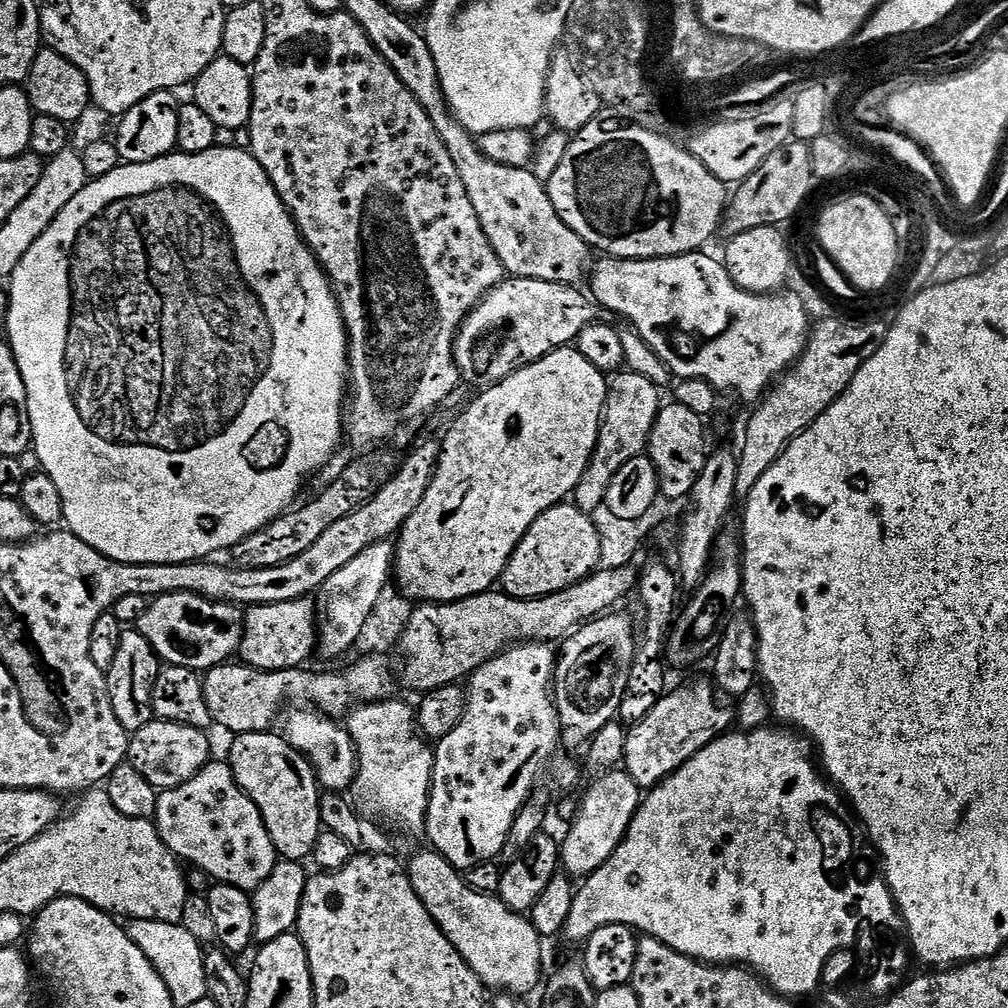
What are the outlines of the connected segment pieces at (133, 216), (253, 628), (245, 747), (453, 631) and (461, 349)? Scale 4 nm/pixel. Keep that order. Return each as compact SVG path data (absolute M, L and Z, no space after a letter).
M217 146L190 154L189 152L175 151L170 156L154 158L150 162L141 164L121 163L119 167L110 170L105 176L97 176L89 179L87 186L78 190L70 202L66 202L66 210L50 222L50 226L30 246L26 258L18 262L14 274L7 285L8 290L8 327L7 343L11 345L13 358L17 362L17 368L21 374L21 380L25 384L25 394L28 399L29 424L32 427L31 447L36 450L36 456L40 459L39 467L54 482L58 488L58 494L62 498L64 507L63 523L67 531L74 533L82 542L89 544L94 550L98 550L103 556L109 556L111 560L117 560L123 564L191 564L212 558L215 552L227 553L235 544L242 542L250 534L262 530L284 515L297 503L296 495L304 488L308 476L312 476L332 455L336 447L342 444L346 433L344 420L346 418L346 391L347 379L347 345L348 337L344 329L344 320L341 318L340 308L336 305L336 296L332 293L332 286L324 274L323 268L317 262L316 256L300 237L300 231L296 228L288 209L281 202L280 196L274 190L266 170L256 161L251 151L240 148L223 148Z
M304 597L294 602L251 605L245 613L244 636L238 651L247 666L264 672L300 668L318 646L315 603Z
M275 731L241 732L232 744L232 753L226 756L232 766L236 784L258 806L266 830L277 853L284 860L304 862L313 855L315 843L322 831L320 797L322 789L308 760L296 748L284 741Z
M634 569L596 570L568 589L536 600L519 600L500 590L489 590L449 604L421 603L413 607L398 643L399 683L401 680L412 692L427 694L447 684L459 685L507 648L525 642L563 641L577 626L615 609L612 607L637 587L638 572Z
M505 279L490 294L486 294L474 311L465 318L456 331L456 341L452 347L452 358L460 379L465 385L473 384L476 390L492 388L502 383L510 374L538 362L542 356L550 354L555 348L567 348L580 335L586 326L597 319L598 308L587 295L580 293L579 287L571 284L555 284L541 280Z

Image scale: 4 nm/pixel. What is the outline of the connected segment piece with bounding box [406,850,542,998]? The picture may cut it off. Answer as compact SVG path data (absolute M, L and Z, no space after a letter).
M427 850L428 852L420 852L412 861L407 861L406 871L410 882L414 886L414 890L418 894L418 898L426 906L426 910L434 918L434 922L442 929L446 934L446 938L456 949L458 954L462 954L462 958L470 966L470 970L474 970L474 974L478 974L478 978L484 983L485 989L492 990L492 988L497 988L495 991L500 994L507 994L509 996L518 996L521 998L527 997L529 994L527 992L532 992L536 987L539 989L542 984L542 978L540 982L540 944L542 944L542 938L536 933L536 928L532 925L531 919L527 915L511 912L504 903L498 899L495 895L485 894L482 892L474 891L467 882L467 879L457 869L453 868L445 856L441 856L439 852L435 850Z

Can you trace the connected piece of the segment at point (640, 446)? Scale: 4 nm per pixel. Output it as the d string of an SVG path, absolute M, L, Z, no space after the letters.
M622 370L611 377L607 402L600 421L598 442L572 495L573 503L581 511L593 515L598 507L605 505L610 482L613 481L618 470L647 449L653 422L662 407L659 392L661 392L659 385L650 382L640 374Z

